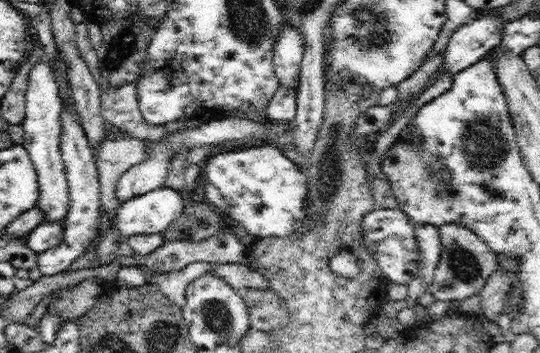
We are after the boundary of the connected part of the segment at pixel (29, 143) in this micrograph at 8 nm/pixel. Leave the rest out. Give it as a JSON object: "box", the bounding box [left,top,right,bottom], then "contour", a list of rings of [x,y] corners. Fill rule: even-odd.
{"box":[21,61,71,223],"contour":[[[39,61],[31,67],[25,94],[26,114],[21,123],[24,127],[22,145],[29,152],[29,157],[36,170],[36,181],[38,182],[36,206],[42,211],[44,221],[49,223],[62,223],[69,211],[69,201],[71,201],[64,161],[60,152],[61,112],[64,103],[59,97],[57,78],[58,74],[53,71],[48,62]]]}

